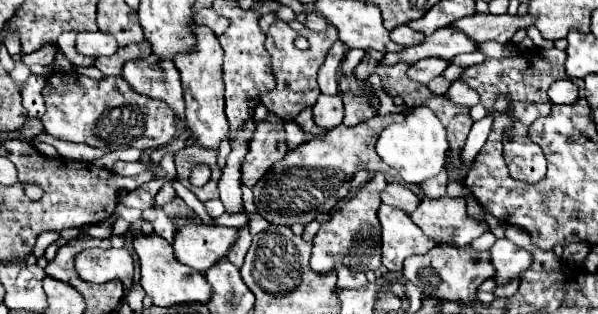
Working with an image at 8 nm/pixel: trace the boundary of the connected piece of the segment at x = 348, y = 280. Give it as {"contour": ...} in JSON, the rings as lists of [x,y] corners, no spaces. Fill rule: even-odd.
{"contour":[[[340,267],[338,269],[338,287],[340,289],[358,289],[358,287],[366,287],[368,285],[368,279],[364,273],[358,273],[358,271],[350,271],[350,269],[344,269]]]}

